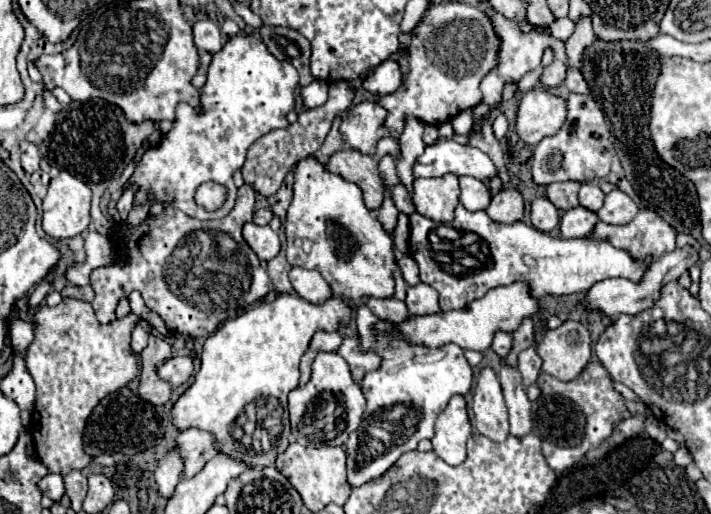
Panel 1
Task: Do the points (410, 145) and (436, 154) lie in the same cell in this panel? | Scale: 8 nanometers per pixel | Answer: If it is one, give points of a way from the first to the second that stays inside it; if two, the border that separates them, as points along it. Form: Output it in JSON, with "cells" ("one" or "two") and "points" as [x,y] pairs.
{"cells":"two","points":[[415,179],[412,166],[418,159],[418,156],[424,153],[427,145]]}

